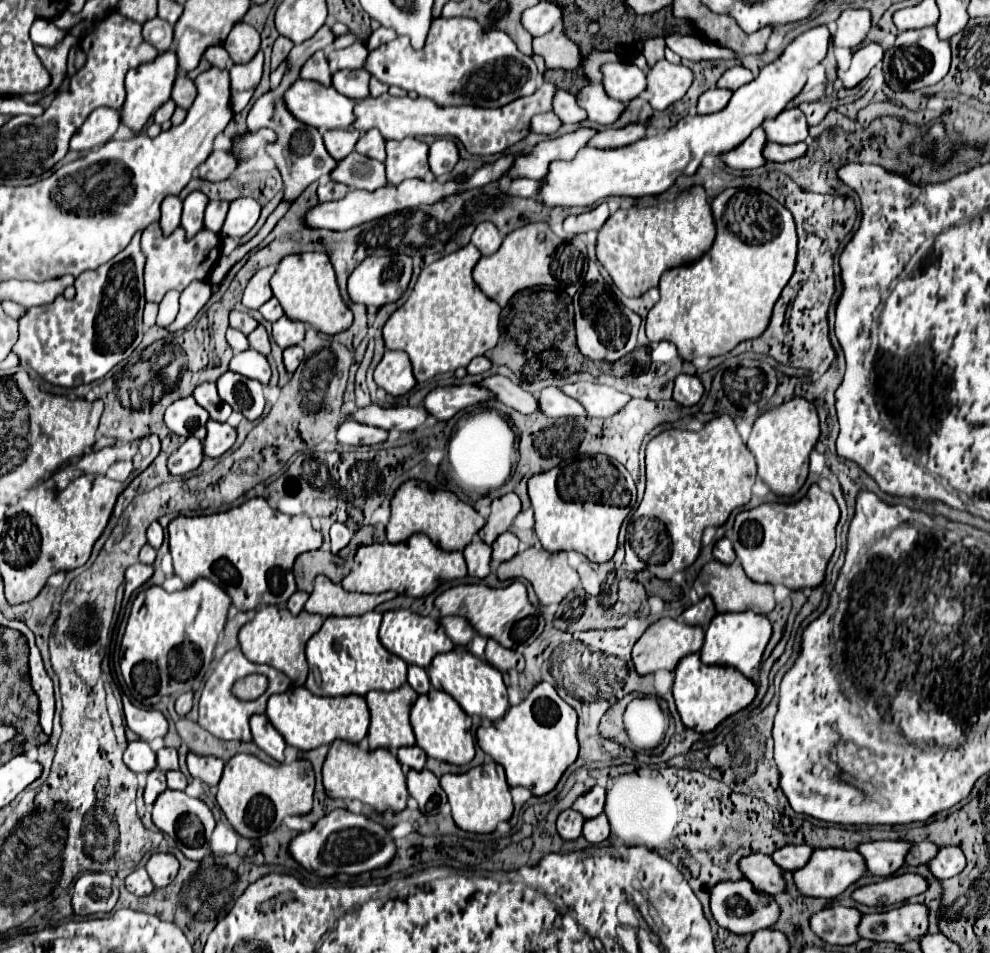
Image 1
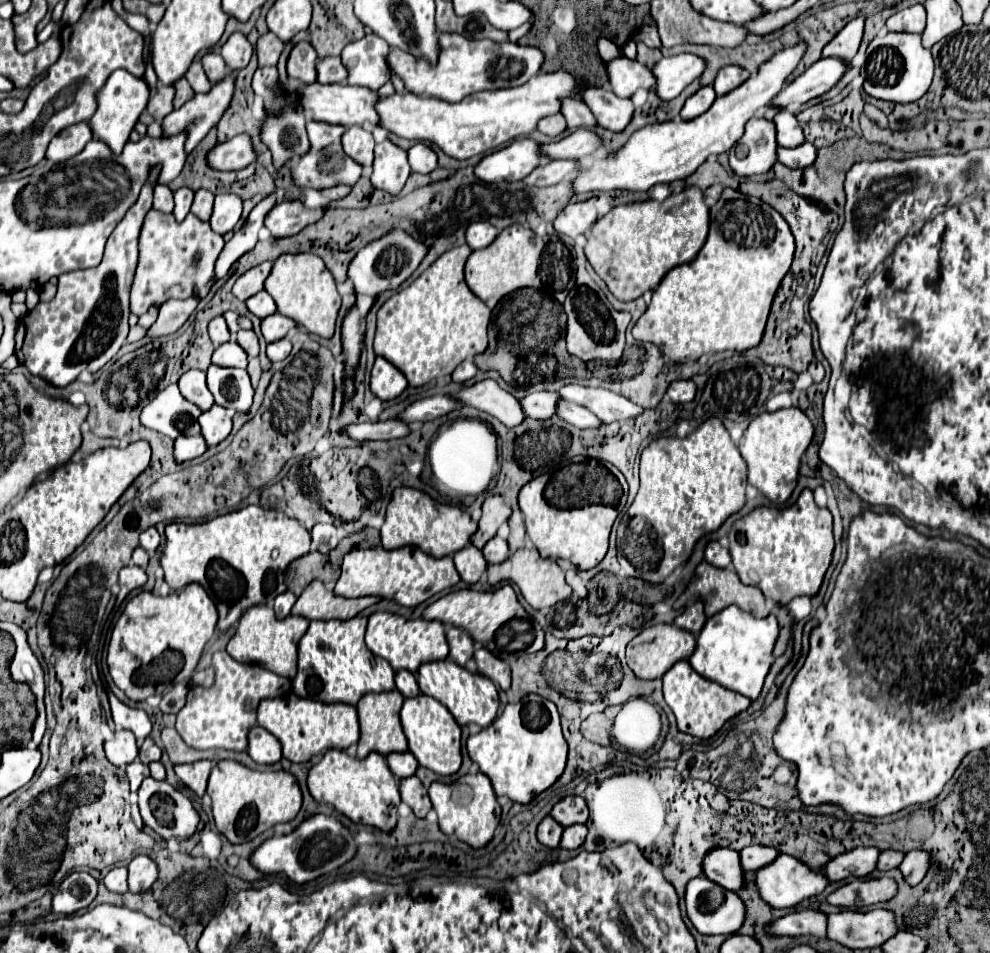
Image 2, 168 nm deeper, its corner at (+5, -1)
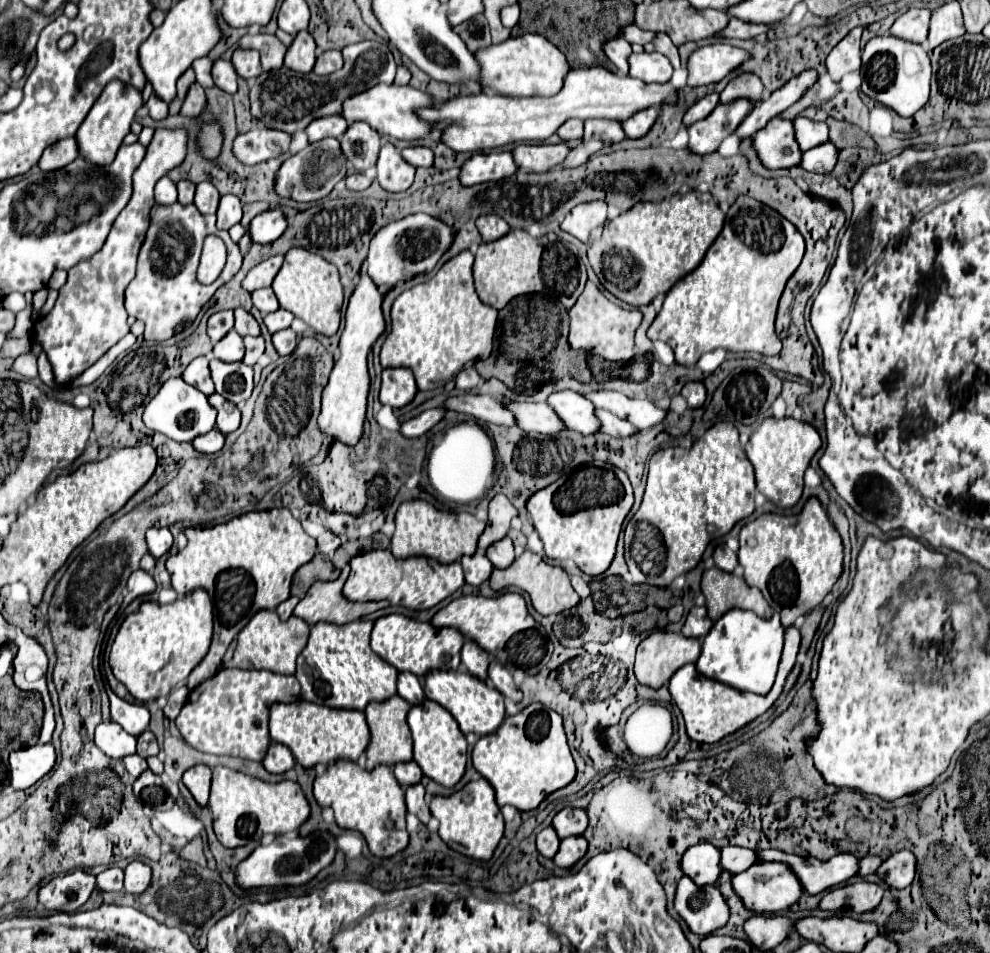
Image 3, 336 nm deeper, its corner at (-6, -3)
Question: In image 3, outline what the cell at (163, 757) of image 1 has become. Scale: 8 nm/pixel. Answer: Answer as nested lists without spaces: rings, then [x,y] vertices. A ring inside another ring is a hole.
[[[144,731],[138,735],[138,745],[136,745],[136,753],[140,757],[150,757],[150,755],[156,755],[158,753],[158,743],[156,743],[156,737],[152,735],[152,731]]]

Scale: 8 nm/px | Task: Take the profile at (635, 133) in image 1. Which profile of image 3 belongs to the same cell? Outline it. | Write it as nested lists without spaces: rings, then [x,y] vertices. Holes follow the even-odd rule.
[[[564,143],[558,145],[518,145],[512,149],[512,157],[516,167],[544,173],[554,165],[560,165],[566,159],[568,147]]]

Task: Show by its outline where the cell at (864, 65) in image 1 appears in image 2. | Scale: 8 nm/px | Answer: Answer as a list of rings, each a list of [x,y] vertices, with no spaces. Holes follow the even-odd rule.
[[[837,57],[819,59],[815,65],[805,69],[801,77],[797,77],[793,83],[789,83],[775,99],[775,107],[787,107],[793,103],[807,103],[813,97],[819,97],[833,89],[841,77],[851,69],[849,63]]]

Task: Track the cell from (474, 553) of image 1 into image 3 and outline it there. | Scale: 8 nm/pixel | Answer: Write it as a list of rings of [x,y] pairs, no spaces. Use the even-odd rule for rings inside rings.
[[[474,553],[470,557],[462,557],[460,559],[462,569],[464,569],[464,579],[470,585],[480,585],[482,581],[486,581],[492,573],[492,563],[488,563],[488,557],[484,553]]]

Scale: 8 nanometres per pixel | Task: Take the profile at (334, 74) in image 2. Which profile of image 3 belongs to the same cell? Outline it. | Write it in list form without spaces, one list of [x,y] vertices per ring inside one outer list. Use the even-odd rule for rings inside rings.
[[[330,49],[330,51],[318,53],[312,71],[316,75],[328,75],[330,71],[338,71],[340,67],[342,67],[342,53],[336,49]]]

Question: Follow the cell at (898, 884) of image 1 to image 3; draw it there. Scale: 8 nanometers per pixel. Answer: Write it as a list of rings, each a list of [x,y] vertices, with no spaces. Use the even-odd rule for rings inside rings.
[[[858,881],[854,885],[838,887],[828,891],[822,901],[818,903],[818,909],[824,911],[838,911],[838,909],[850,909],[854,913],[866,913],[878,907],[880,899],[884,897],[884,887],[876,883]]]

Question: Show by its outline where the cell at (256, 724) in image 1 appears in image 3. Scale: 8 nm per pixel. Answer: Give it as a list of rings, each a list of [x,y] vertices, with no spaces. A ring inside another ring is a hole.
[[[272,743],[266,757],[264,757],[264,767],[268,773],[286,773],[288,769],[292,769],[296,765],[296,761],[292,759],[292,753],[288,751],[288,747],[280,747],[280,743]]]

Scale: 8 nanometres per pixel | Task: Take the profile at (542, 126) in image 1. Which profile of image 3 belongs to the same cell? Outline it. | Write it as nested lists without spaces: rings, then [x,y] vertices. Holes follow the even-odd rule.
[[[568,119],[558,129],[558,135],[562,141],[576,141],[582,137],[582,133],[584,133],[584,121],[580,121],[580,119]]]

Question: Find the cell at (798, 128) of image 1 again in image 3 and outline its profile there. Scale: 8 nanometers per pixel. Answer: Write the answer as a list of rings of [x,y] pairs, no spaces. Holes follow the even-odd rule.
[[[796,117],[794,127],[796,127],[796,141],[802,151],[808,151],[808,149],[818,147],[828,141],[828,125],[826,123],[816,123],[806,117]]]

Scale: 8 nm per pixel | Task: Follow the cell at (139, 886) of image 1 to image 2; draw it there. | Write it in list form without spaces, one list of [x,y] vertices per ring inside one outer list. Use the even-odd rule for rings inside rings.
[[[115,867],[115,869],[111,869],[105,875],[103,883],[113,893],[127,893],[129,891],[129,885],[127,885],[127,867]]]

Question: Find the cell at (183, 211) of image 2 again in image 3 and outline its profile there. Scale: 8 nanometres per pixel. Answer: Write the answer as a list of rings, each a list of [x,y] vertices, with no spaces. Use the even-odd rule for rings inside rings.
[[[178,181],[176,187],[178,187],[178,201],[180,203],[192,203],[192,195],[194,195],[196,185],[190,181]]]

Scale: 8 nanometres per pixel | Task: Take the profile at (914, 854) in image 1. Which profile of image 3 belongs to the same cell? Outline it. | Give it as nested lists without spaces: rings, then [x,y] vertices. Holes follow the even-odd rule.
[[[866,855],[866,857],[862,857],[860,863],[858,863],[858,875],[864,877],[864,875],[874,873],[874,871],[880,867],[880,863],[882,863],[880,857],[874,857],[874,855]]]

